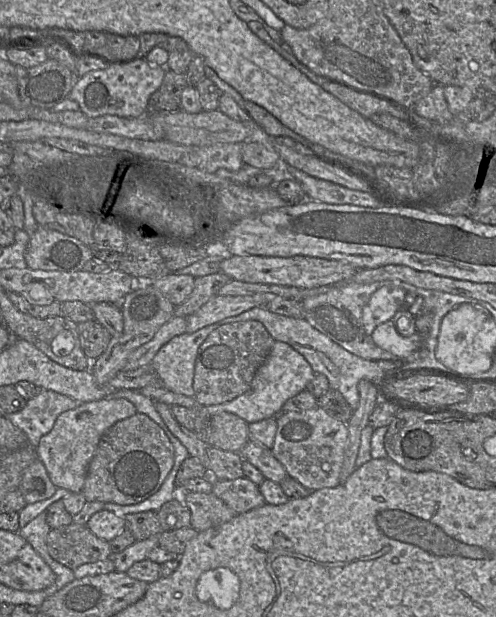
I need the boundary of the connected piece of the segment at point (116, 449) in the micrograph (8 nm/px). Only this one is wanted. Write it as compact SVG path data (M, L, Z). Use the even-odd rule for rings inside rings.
M146 414L118 421L101 437L88 466L82 493L86 501L138 504L156 493L174 464L174 448L164 431Z

